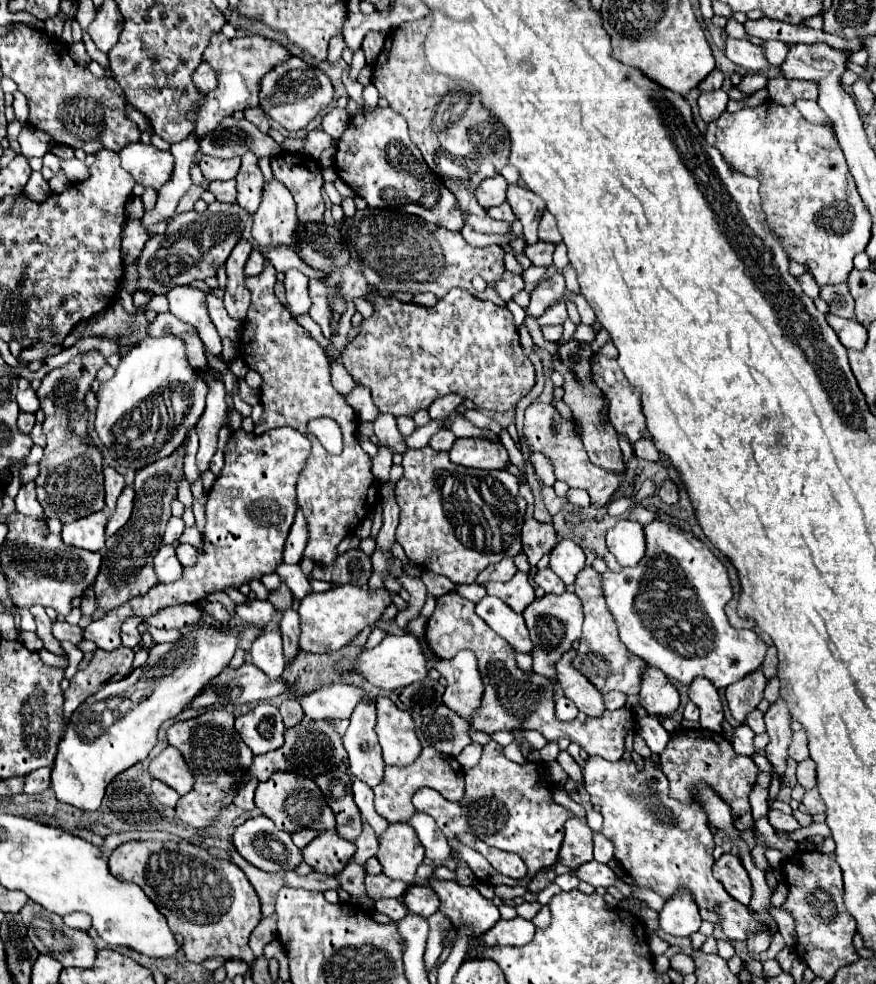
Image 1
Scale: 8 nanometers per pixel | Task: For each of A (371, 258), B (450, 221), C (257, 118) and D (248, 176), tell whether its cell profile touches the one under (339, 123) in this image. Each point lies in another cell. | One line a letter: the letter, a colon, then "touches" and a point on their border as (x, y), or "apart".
A: apart
B: touches (346, 127)
C: apart
D: apart

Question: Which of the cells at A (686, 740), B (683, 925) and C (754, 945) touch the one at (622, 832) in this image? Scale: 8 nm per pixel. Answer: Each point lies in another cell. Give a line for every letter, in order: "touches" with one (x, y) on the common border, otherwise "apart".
A: touches (669, 787)
B: touches (687, 892)
C: touches (756, 932)

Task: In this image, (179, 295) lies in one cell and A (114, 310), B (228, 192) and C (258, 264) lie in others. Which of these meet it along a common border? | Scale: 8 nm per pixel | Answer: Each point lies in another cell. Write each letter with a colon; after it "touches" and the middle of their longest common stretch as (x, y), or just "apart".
A: apart
B: apart
C: apart

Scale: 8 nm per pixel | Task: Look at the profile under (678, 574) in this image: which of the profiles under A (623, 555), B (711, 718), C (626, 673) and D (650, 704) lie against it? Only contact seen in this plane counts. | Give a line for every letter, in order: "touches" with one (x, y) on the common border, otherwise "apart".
A: touches (643, 550)
B: touches (707, 680)
C: touches (615, 625)
D: touches (658, 670)

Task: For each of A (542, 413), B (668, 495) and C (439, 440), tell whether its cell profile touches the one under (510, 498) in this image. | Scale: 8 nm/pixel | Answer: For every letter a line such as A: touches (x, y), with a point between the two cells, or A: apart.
A: apart
B: apart
C: touches (436, 450)

